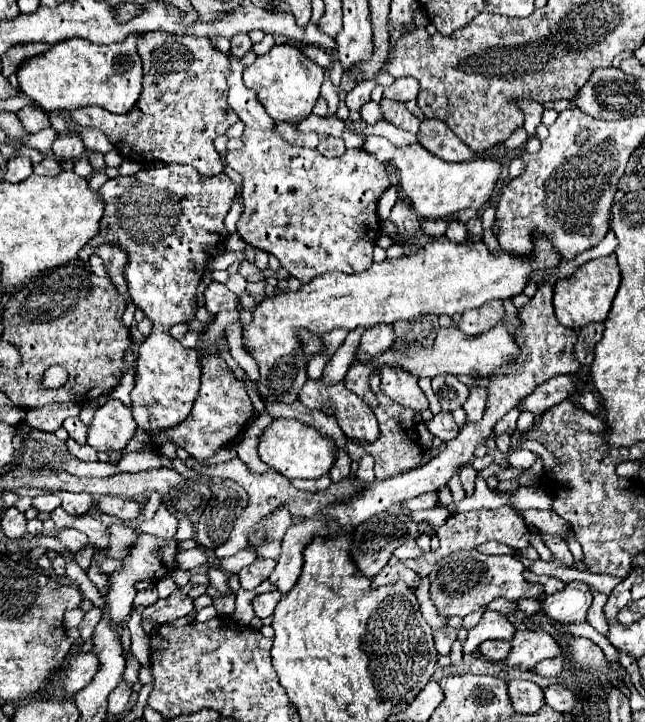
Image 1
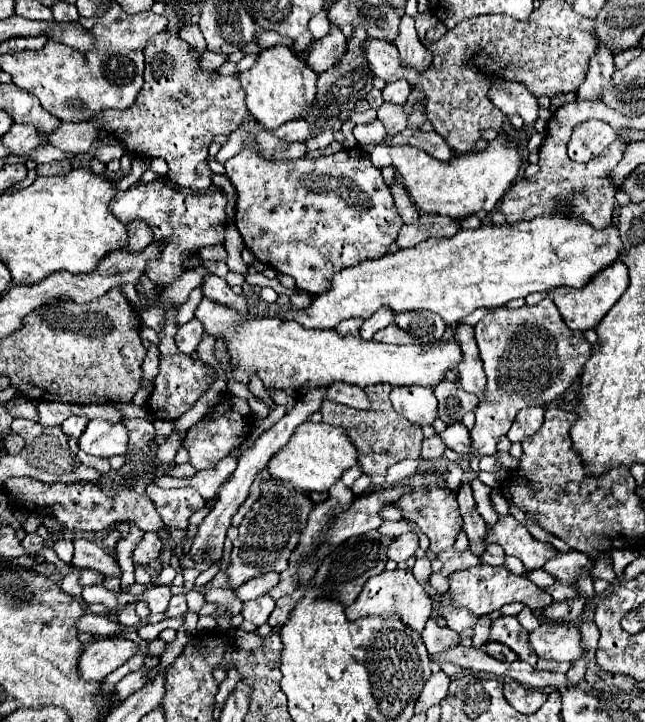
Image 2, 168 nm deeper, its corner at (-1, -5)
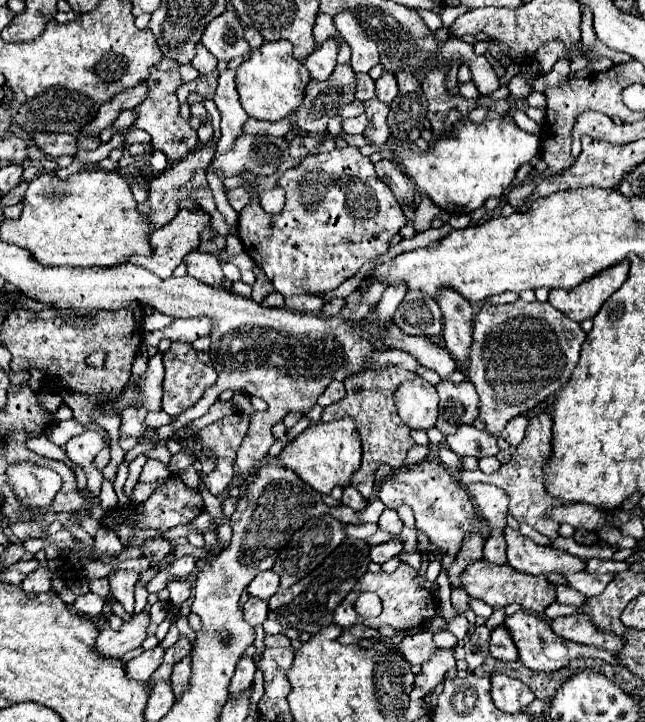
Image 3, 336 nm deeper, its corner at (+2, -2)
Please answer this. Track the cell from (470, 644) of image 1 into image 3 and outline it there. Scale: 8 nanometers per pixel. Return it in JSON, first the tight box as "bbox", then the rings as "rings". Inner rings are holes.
{"bbox":[504,612,616,672],"rings":[[[516,612],[514,616],[508,616],[504,620],[504,628],[508,630],[508,634],[512,636],[516,648],[518,648],[518,656],[520,656],[520,662],[534,670],[534,672],[556,672],[556,670],[562,670],[564,666],[568,666],[572,660],[576,660],[578,656],[580,658],[600,658],[604,662],[610,662],[610,664],[616,664],[616,654],[610,654],[610,652],[604,652],[604,650],[598,650],[598,648],[588,648],[588,646],[582,646],[582,644],[572,644],[572,642],[566,642],[562,638],[558,638],[550,626],[536,618],[534,614],[530,612]]]}

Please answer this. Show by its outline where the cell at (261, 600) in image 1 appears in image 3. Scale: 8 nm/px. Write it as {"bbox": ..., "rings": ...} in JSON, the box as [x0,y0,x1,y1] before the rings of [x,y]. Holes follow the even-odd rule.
{"bbox":[242,596,268,626],"rings":[[[254,596],[248,598],[248,602],[242,606],[242,610],[244,610],[244,620],[248,624],[252,624],[252,626],[262,624],[266,620],[266,612],[268,612],[266,602],[264,600],[258,600]]]}

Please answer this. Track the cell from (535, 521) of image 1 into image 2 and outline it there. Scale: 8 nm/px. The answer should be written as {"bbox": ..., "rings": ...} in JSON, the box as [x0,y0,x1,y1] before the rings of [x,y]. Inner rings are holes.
{"bbox":[543,551,595,583],"rings":[[[569,551],[569,553],[557,553],[555,559],[549,559],[543,569],[551,573],[559,581],[575,583],[579,577],[591,577],[595,561],[591,561],[587,555],[579,551]]]}

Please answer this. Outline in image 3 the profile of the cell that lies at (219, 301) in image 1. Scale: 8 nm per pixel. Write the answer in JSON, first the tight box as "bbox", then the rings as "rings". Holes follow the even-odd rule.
{"bbox":[184,252,224,288],"rings":[[[190,252],[186,258],[184,258],[186,266],[188,266],[188,274],[212,288],[224,288],[222,286],[222,280],[224,280],[224,274],[222,274],[222,266],[218,262],[216,256],[212,254],[204,254],[204,252]]]}

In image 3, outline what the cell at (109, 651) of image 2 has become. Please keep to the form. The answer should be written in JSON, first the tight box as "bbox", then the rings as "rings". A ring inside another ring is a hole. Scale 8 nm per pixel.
{"bbox":[96,612,150,660],"rings":[[[146,612],[134,614],[132,622],[126,622],[120,630],[102,628],[96,638],[96,652],[104,658],[120,660],[126,652],[138,648],[146,640],[146,626],[150,616]]]}

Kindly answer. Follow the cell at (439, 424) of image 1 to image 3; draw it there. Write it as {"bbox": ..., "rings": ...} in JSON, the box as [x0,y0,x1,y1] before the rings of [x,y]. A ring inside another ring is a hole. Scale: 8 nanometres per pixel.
{"bbox":[446,424,500,458],"rings":[[[464,424],[462,428],[458,428],[452,436],[446,438],[446,442],[448,442],[448,448],[458,456],[484,458],[484,456],[496,456],[500,452],[496,438],[492,438],[484,430],[478,430],[470,424]]]}

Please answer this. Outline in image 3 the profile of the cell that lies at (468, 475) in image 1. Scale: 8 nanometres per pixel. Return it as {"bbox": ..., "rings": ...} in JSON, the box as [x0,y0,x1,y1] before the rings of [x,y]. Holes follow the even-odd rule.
{"bbox":[448,530,486,586],"rings":[[[472,530],[468,532],[468,536],[464,538],[464,544],[454,560],[454,564],[448,568],[448,574],[450,574],[450,586],[460,586],[460,580],[458,580],[458,574],[464,572],[466,566],[470,566],[472,562],[476,560],[482,560],[482,548],[484,548],[484,542],[486,538],[478,532],[478,530]]]}

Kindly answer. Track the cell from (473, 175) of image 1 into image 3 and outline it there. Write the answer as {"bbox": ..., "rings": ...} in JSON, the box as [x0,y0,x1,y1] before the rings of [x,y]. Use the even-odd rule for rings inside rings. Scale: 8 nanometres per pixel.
{"bbox":[398,110,540,214],"rings":[[[494,110],[482,124],[470,120],[454,128],[454,136],[444,136],[426,152],[418,148],[400,148],[398,164],[414,180],[422,196],[428,196],[448,214],[470,214],[488,198],[500,198],[512,184],[516,170],[530,162],[540,148],[540,136],[528,134],[516,126],[512,116],[498,116]]]}

